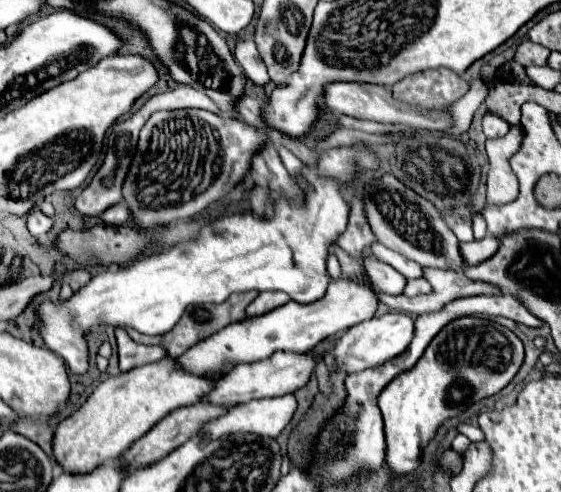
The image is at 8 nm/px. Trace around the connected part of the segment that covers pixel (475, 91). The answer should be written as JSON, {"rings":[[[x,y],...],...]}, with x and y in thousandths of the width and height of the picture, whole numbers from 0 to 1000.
{"rings":[[[856,157],[852,161],[841,161],[838,185],[827,197],[820,197],[813,209],[802,213],[802,234],[806,234],[809,258],[802,266],[791,266],[791,270],[795,274],[806,274],[806,278],[827,274],[834,266],[838,250],[841,250],[845,230],[852,226],[852,217],[866,201],[866,193],[870,193],[870,177],[863,173],[863,165]]]}

